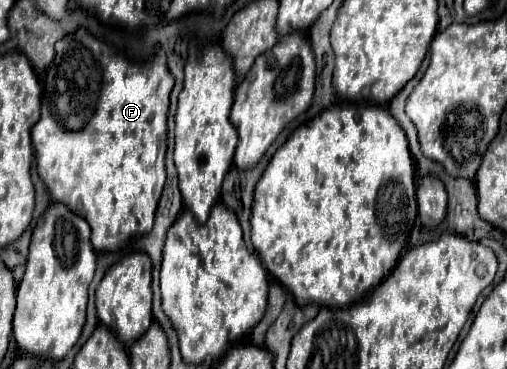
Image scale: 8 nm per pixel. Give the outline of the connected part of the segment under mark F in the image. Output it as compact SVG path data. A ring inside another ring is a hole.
M80 29L80 31L72 33L72 35L66 35L62 41L56 43L56 59L50 65L50 75L44 77L42 117L32 127L32 143L34 143L34 151L36 151L36 167L38 167L40 179L44 181L44 185L50 191L52 201L68 205L74 213L80 213L80 217L84 217L88 221L88 225L92 229L92 245L94 245L96 251L116 251L128 239L132 239L136 235L146 235L148 231L152 231L156 205L160 201L160 193L162 193L162 187L164 187L164 181L166 181L166 167L164 167L164 155L166 155L166 147L168 147L166 119L168 119L168 105L170 105L172 85L174 85L174 77L166 67L166 57L164 57L162 51L158 51L154 61L150 61L150 63L130 63L124 55L116 53L104 41L92 37L86 29Z

